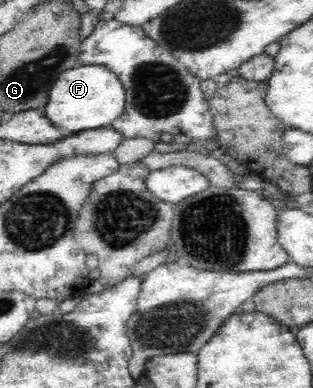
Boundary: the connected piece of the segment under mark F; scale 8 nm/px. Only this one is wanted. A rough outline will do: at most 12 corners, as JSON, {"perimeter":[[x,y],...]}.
{"perimeter":[[105,66],[64,70],[42,110],[68,134],[109,127],[125,90]]}

